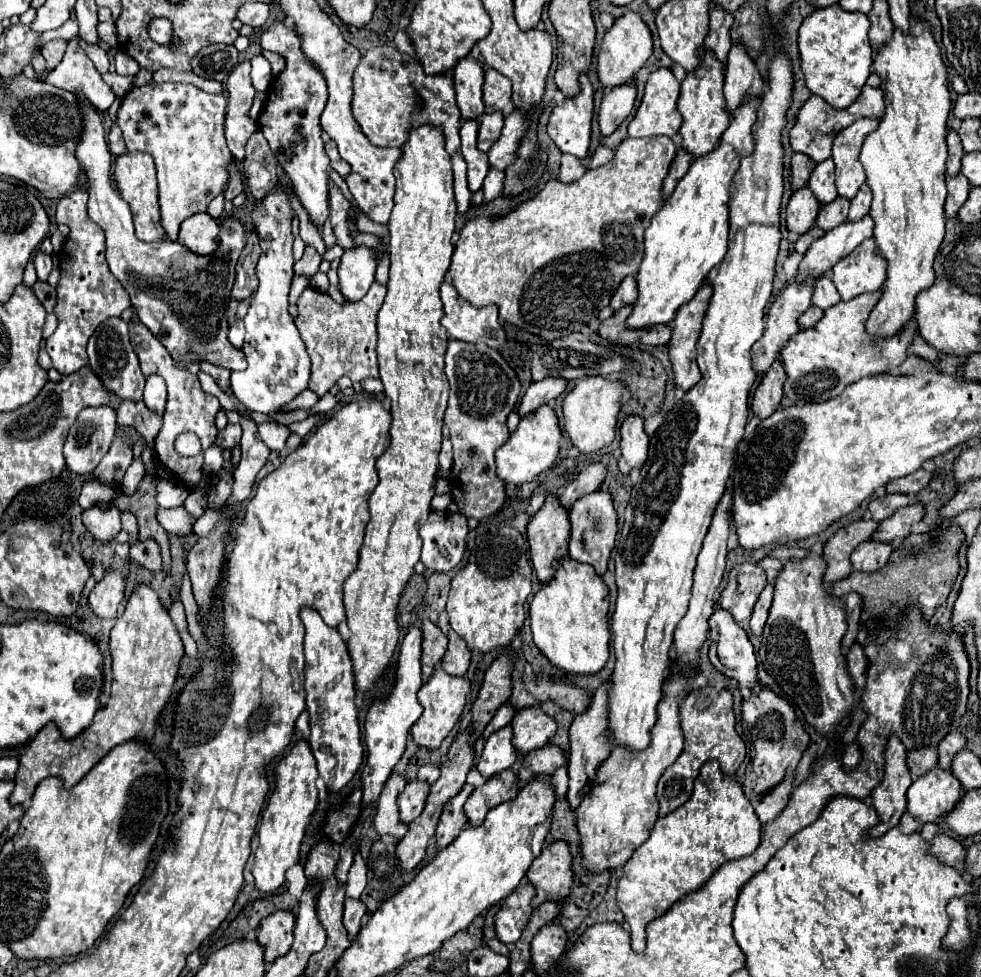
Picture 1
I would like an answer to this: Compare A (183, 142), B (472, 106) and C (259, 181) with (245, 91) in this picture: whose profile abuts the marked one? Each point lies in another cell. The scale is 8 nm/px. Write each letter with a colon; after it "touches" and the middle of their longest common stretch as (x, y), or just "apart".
A: touches (224, 127)
B: apart
C: touches (245, 146)

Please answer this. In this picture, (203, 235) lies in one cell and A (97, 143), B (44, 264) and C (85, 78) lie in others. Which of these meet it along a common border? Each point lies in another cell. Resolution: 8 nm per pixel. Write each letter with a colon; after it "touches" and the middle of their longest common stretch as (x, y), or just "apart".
A: touches (199, 254)
B: apart
C: apart

